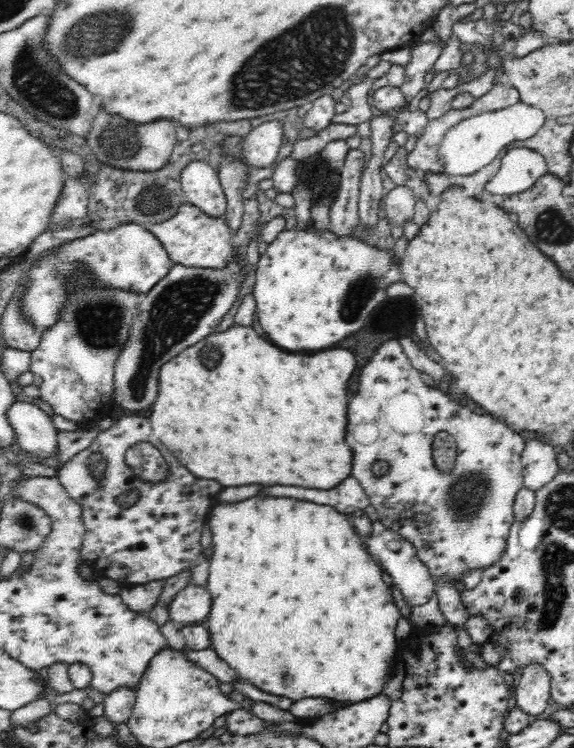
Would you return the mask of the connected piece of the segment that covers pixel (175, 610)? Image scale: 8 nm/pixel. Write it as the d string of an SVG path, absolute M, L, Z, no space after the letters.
M189 583L174 596L169 606L171 622L179 629L204 624L211 610L211 595L205 586Z

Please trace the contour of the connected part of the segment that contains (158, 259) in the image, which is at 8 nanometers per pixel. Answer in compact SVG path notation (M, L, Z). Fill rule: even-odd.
M136 222L122 223L107 231L94 231L58 247L57 254L46 256L42 261L31 265L26 272L26 290L20 298L24 315L40 332L52 327L57 321L66 300L65 286L78 269L88 271L92 281L100 287L106 285L108 289L126 289L145 295L174 265L160 240L145 225Z

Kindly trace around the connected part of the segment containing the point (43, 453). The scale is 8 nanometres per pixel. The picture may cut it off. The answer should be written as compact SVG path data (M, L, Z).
M17 399L8 407L6 416L22 450L44 459L57 453L57 429L42 408L30 400Z

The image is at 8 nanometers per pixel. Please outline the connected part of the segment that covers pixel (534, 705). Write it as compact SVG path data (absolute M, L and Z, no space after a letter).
M530 664L524 668L523 673L518 682L518 686L514 687L516 692L516 705L532 716L536 716L544 712L548 700L550 700L550 674L540 664Z

